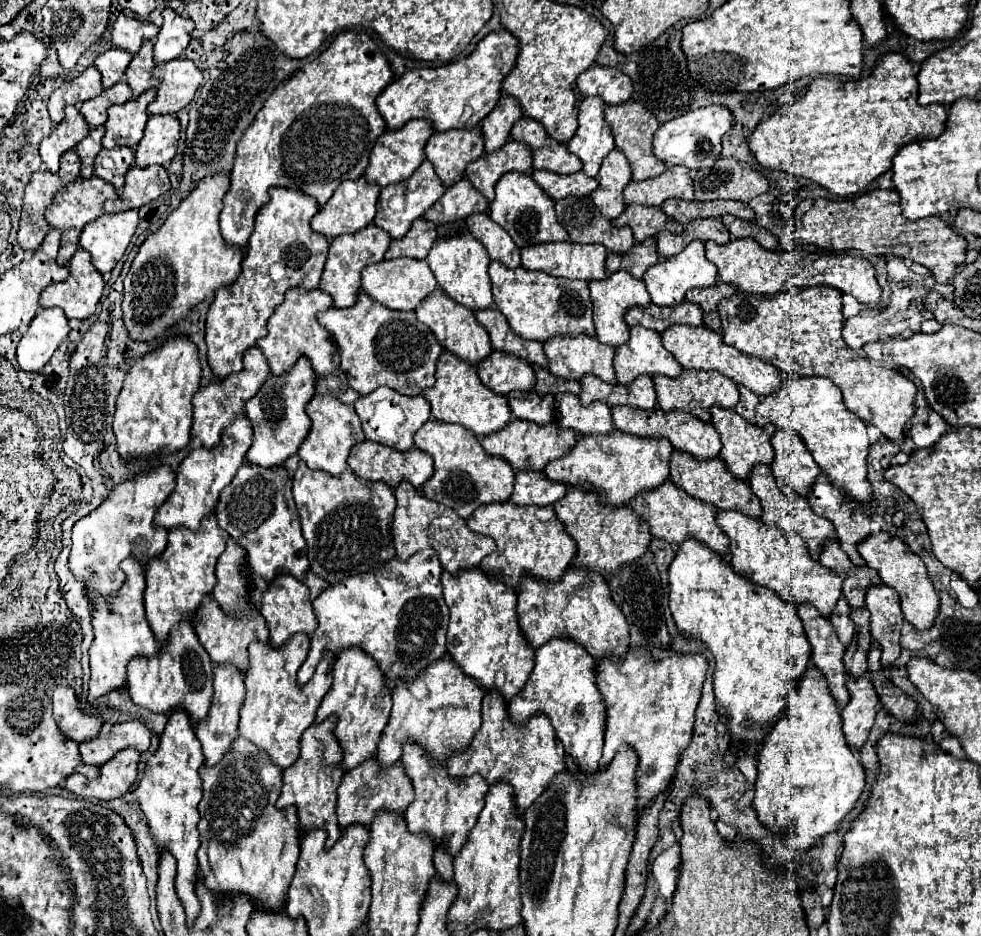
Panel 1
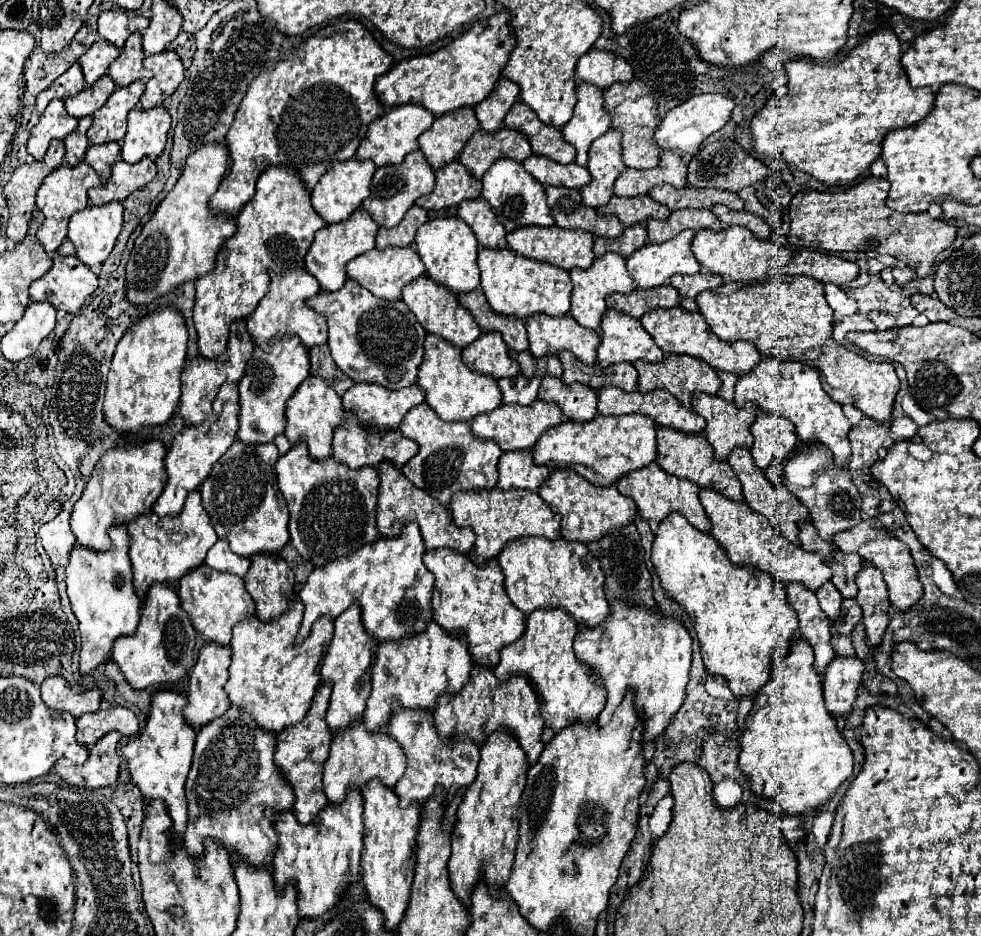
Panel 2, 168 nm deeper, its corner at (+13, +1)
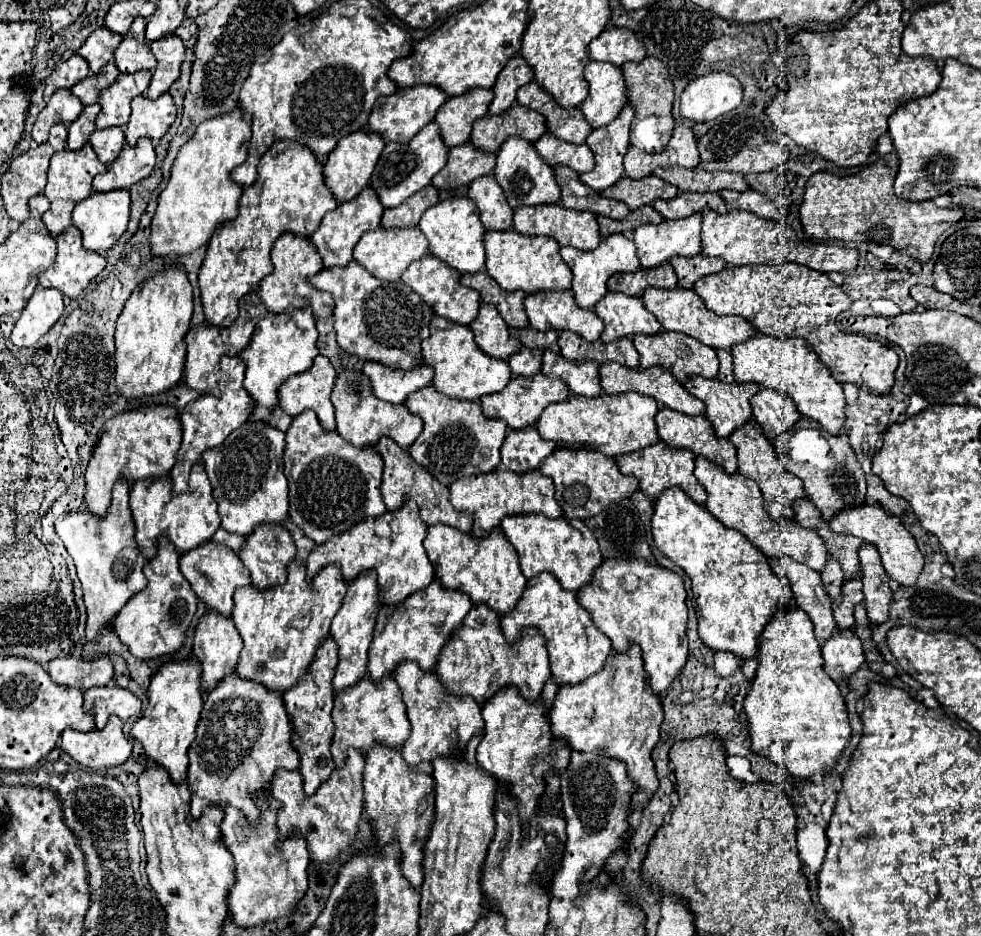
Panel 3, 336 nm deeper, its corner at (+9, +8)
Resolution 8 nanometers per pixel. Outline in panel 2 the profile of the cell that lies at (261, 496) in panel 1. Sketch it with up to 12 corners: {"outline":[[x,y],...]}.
{"outline":[[236,440],[202,484],[218,538],[252,558],[290,540],[274,442]]}

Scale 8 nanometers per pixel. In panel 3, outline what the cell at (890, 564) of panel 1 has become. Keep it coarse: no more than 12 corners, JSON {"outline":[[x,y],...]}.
{"outline":[[880,505],[838,513],[828,525],[876,545],[888,577],[910,587],[924,557]]}

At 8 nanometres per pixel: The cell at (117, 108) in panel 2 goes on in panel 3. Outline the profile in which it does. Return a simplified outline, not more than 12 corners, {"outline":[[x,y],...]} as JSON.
{"outline":[[150,71],[120,75],[98,99],[96,129],[126,127]]}

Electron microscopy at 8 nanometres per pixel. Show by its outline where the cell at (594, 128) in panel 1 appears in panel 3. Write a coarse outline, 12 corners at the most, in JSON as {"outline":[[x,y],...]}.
{"outline":[[586,65],[590,89],[580,105],[592,129],[610,125],[626,105],[620,67]]}

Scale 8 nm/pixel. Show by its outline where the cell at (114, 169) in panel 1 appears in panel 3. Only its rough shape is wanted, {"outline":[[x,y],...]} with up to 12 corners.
{"outline":[[120,127],[96,129],[90,145],[104,165],[124,149]]}

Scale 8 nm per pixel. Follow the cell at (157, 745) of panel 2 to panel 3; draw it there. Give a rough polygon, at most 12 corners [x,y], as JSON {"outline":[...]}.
{"outline":[[200,665],[152,675],[130,735],[172,783],[188,779],[202,711]]}

